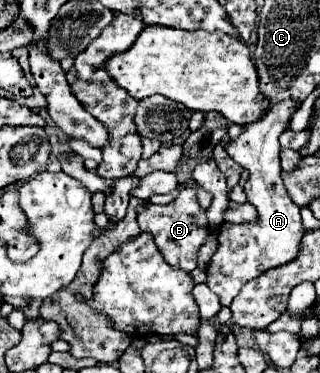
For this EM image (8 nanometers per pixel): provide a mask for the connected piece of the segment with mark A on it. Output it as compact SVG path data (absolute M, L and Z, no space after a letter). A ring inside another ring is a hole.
M282 100L274 104L268 114L254 122L244 126L238 138L230 140L224 148L226 152L246 170L250 170L250 182L244 184L248 202L256 208L258 220L250 224L222 224L218 232L218 250L214 252L206 274L208 274L208 288L220 296L222 306L230 306L230 302L236 298L240 288L254 280L256 276L264 274L270 268L282 266L290 260L294 260L300 252L300 240L304 236L302 220L300 220L300 208L290 200L288 190L282 182L282 168L280 168L280 144L278 138L284 130L290 128L290 120L294 112L300 108L298 102Z

